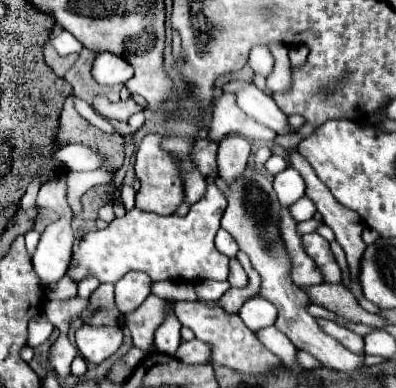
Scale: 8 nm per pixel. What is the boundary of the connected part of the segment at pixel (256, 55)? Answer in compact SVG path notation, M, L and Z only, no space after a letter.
M254 46L252 50L250 50L250 66L252 66L252 70L254 72L258 72L258 74L262 74L262 76L268 76L270 74L270 70L272 70L272 64L274 64L274 58L272 58L272 54L268 52L268 48L266 46Z

